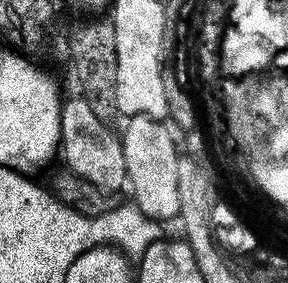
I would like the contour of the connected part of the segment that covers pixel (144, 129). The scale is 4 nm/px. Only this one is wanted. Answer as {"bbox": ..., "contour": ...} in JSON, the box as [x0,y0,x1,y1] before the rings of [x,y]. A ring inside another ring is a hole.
{"bbox":[122,116,180,222],"contour":[[[149,116],[127,117],[122,143],[126,158],[127,183],[132,184],[132,196],[135,207],[142,210],[152,220],[165,222],[179,217],[178,202],[178,162],[180,156],[176,152],[176,140],[172,137],[173,129],[164,120],[155,120]]]}

